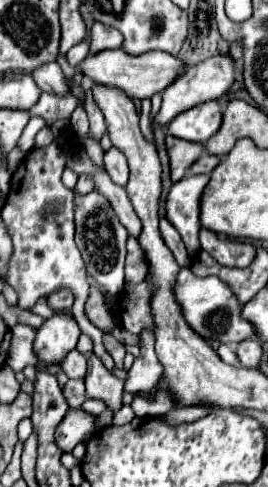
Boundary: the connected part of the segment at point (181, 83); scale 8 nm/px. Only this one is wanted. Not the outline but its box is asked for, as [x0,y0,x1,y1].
[153,44,243,126]

